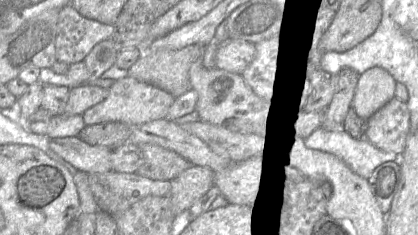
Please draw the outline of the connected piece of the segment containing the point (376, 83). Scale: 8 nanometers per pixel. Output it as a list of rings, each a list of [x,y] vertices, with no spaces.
[[[369,68],[359,77],[351,106],[359,117],[370,118],[395,97],[396,83],[384,68]]]

